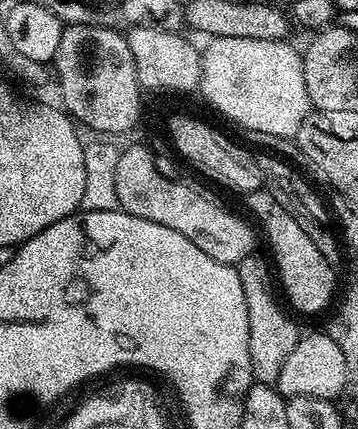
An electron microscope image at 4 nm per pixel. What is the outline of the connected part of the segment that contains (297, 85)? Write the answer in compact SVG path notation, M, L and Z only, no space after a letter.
M217 35L207 40L208 48L203 48L200 56L200 86L199 94L204 94L204 99L216 111L221 111L228 119L233 119L240 127L245 127L248 133L257 131L258 133L270 133L282 141L291 140L298 133L298 129L304 124L304 119L310 113L308 94L306 93L306 81L304 80L304 61L299 50L295 51L291 47L291 42L275 39L274 41L264 41L254 37L226 37Z

